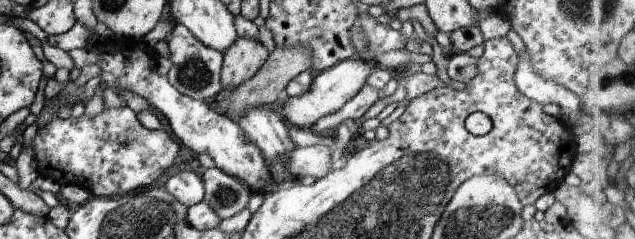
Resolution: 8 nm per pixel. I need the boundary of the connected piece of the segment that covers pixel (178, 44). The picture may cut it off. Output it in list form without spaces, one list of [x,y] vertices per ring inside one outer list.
[[[175,23],[167,41],[169,45],[172,67],[166,72],[169,82],[184,95],[194,100],[213,104],[220,95],[221,69],[223,66],[223,53],[204,45],[194,34],[182,24]]]

